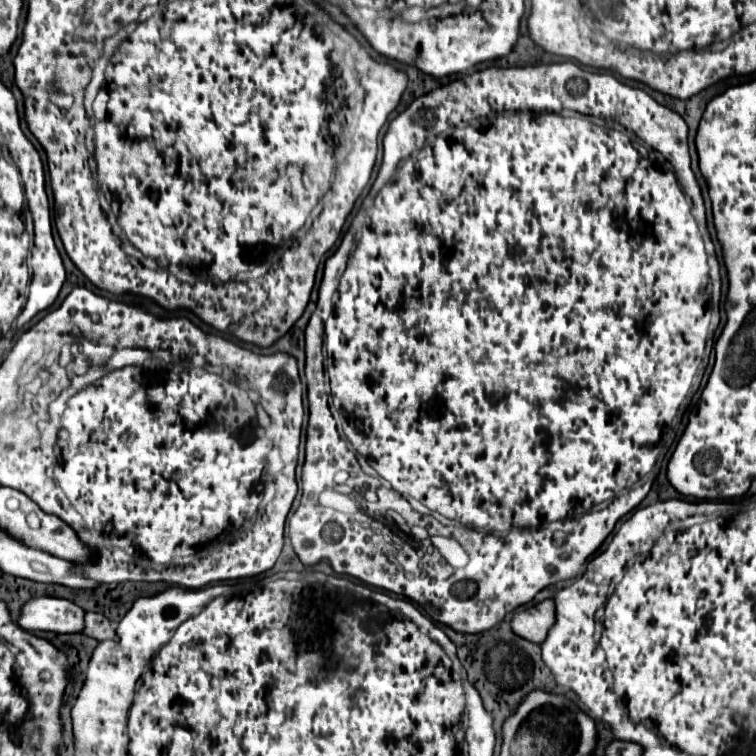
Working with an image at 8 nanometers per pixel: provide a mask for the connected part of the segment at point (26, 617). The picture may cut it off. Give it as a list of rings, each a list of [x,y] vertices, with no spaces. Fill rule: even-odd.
[[[42,596],[26,602],[18,624],[30,632],[74,634],[84,628],[84,610],[70,600]]]

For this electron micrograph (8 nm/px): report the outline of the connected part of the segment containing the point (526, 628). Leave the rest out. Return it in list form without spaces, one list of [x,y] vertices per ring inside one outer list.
[[[548,598],[524,612],[514,614],[512,630],[530,642],[542,644],[542,640],[548,636],[548,630],[554,626],[554,620],[556,620],[554,600]]]

